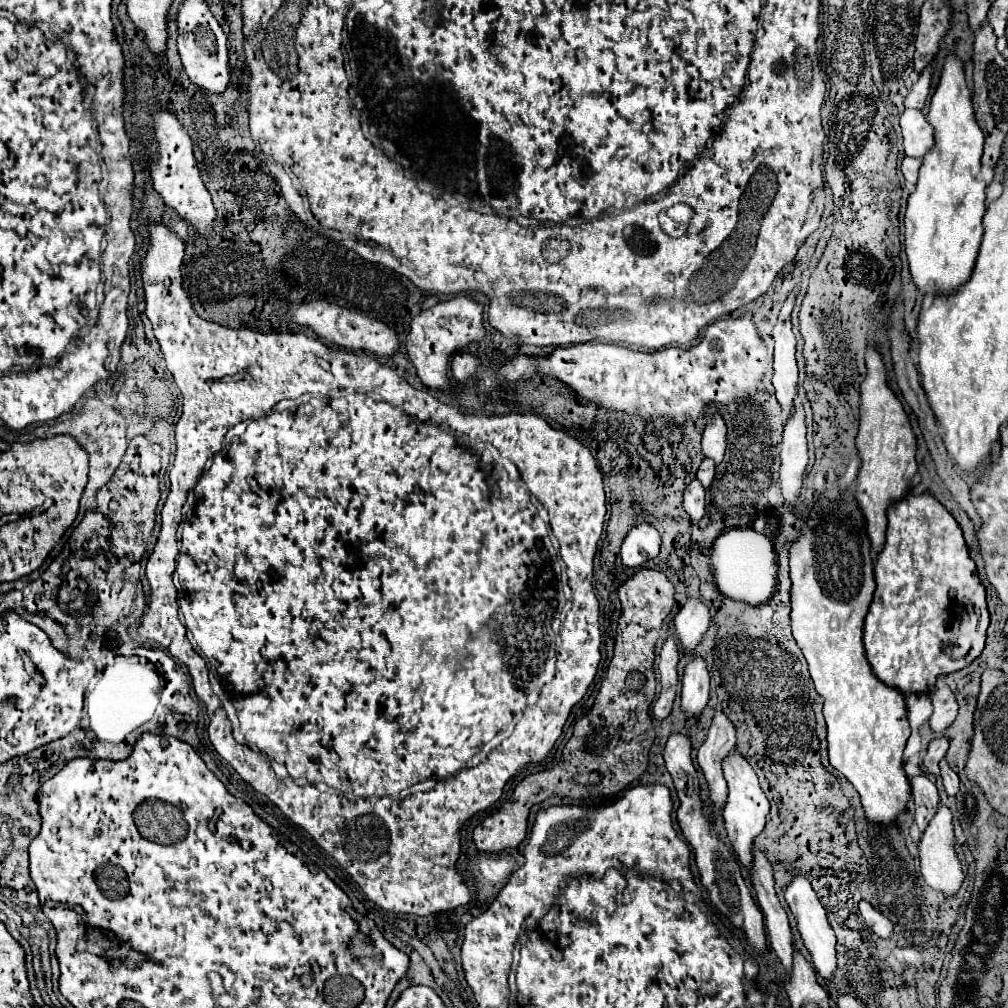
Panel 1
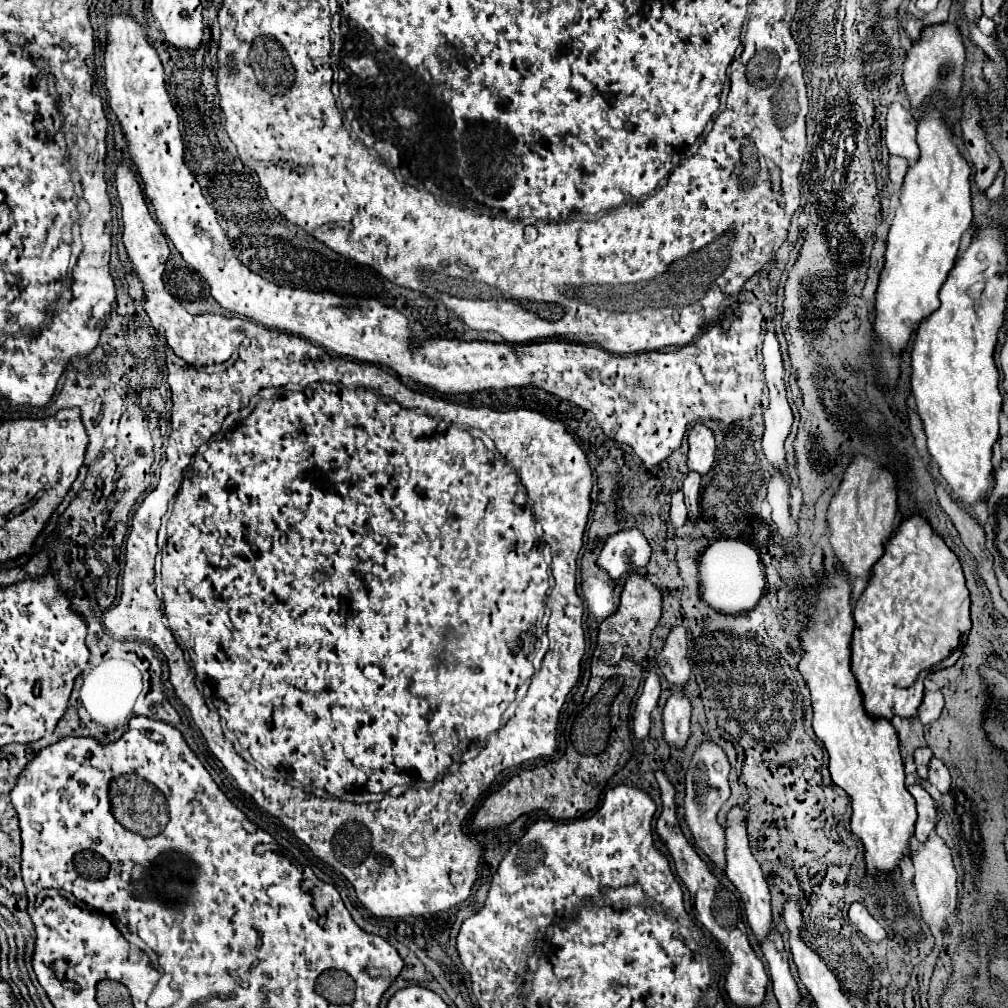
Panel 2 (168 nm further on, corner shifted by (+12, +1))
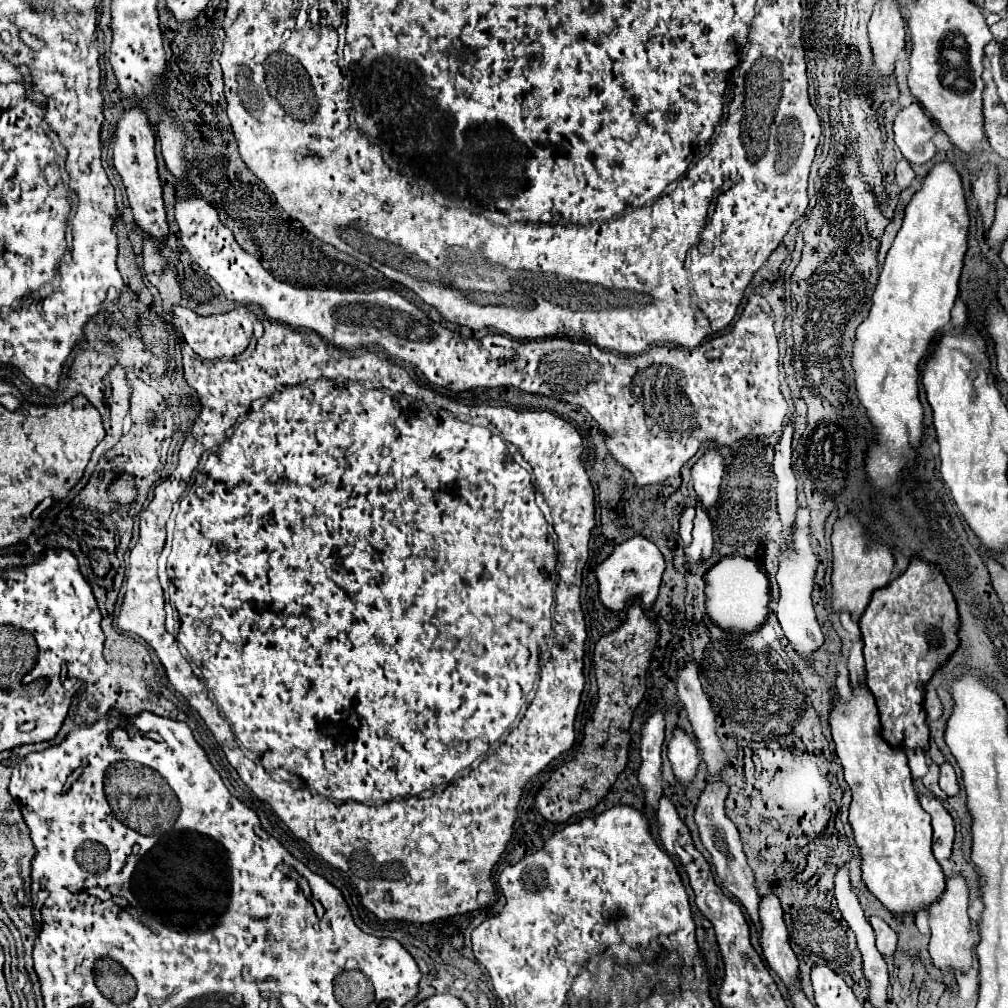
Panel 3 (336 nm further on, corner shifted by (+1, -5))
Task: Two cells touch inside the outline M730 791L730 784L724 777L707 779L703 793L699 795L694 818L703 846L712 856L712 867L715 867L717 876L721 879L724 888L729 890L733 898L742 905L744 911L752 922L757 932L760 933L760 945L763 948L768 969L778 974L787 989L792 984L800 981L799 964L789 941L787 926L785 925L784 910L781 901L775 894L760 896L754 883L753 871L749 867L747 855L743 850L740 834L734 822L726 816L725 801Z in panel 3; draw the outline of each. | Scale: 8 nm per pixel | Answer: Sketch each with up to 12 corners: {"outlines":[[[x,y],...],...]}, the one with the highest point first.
{"outlines":[[[707,779],[694,810],[724,888],[761,925],[737,826],[726,816],[730,784]],[[775,894],[759,902],[760,945],[787,989],[800,981],[784,910]]]}

